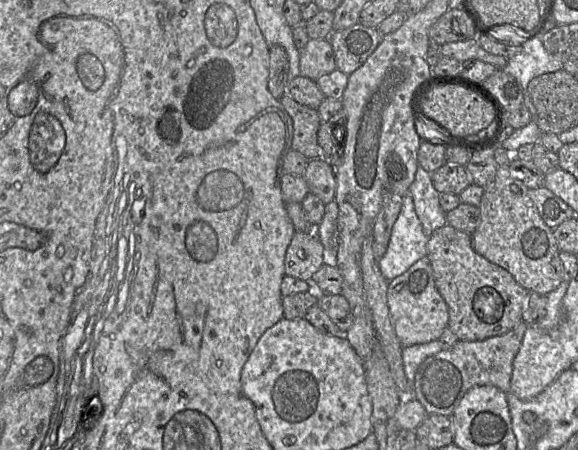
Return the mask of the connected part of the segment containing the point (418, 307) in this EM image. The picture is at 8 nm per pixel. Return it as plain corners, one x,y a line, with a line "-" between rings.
427,257
418,260
406,272
388,281
387,303
395,334
403,347
436,341
448,325
448,307
436,288

